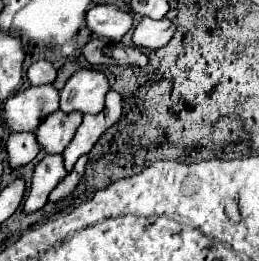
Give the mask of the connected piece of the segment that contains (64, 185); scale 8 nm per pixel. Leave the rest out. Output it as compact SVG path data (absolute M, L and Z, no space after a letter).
M72 170L68 176L64 176L64 180L60 180L60 184L52 190L52 194L50 194L50 202L56 202L56 200L68 196L68 194L76 188L78 180L80 180L80 174L78 174L76 170Z

